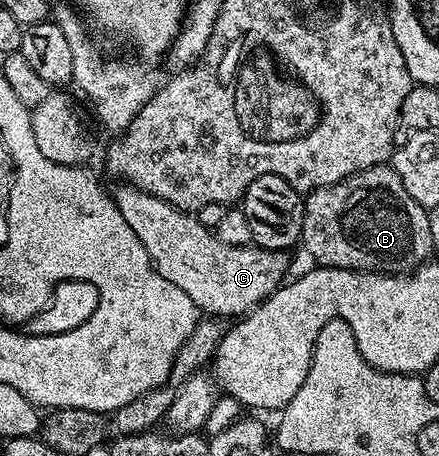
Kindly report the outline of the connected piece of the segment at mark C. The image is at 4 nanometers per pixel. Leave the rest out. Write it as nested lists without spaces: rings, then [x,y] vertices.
[[[128,183],[113,189],[112,199],[120,214],[124,214],[124,222],[132,226],[132,234],[140,238],[154,270],[168,278],[172,286],[180,286],[180,290],[192,298],[199,313],[216,318],[241,318],[268,299],[287,279],[290,260],[285,251],[257,246],[228,246],[228,242],[220,242],[217,234],[204,227],[197,215],[173,208],[168,202]]]

